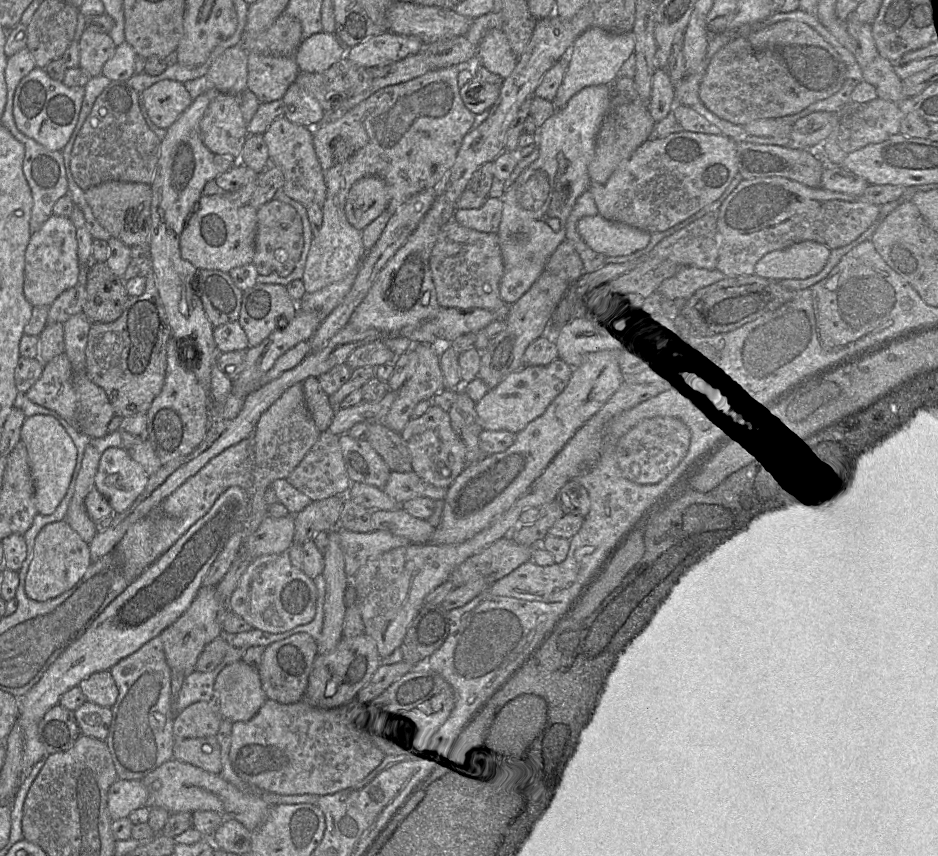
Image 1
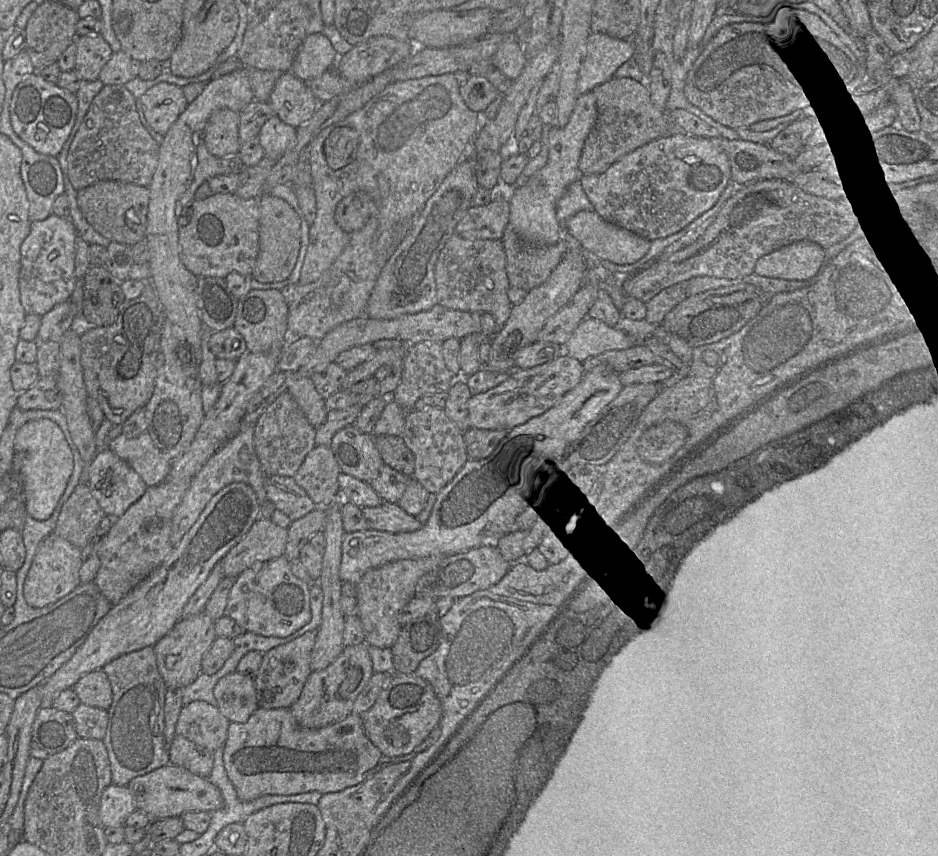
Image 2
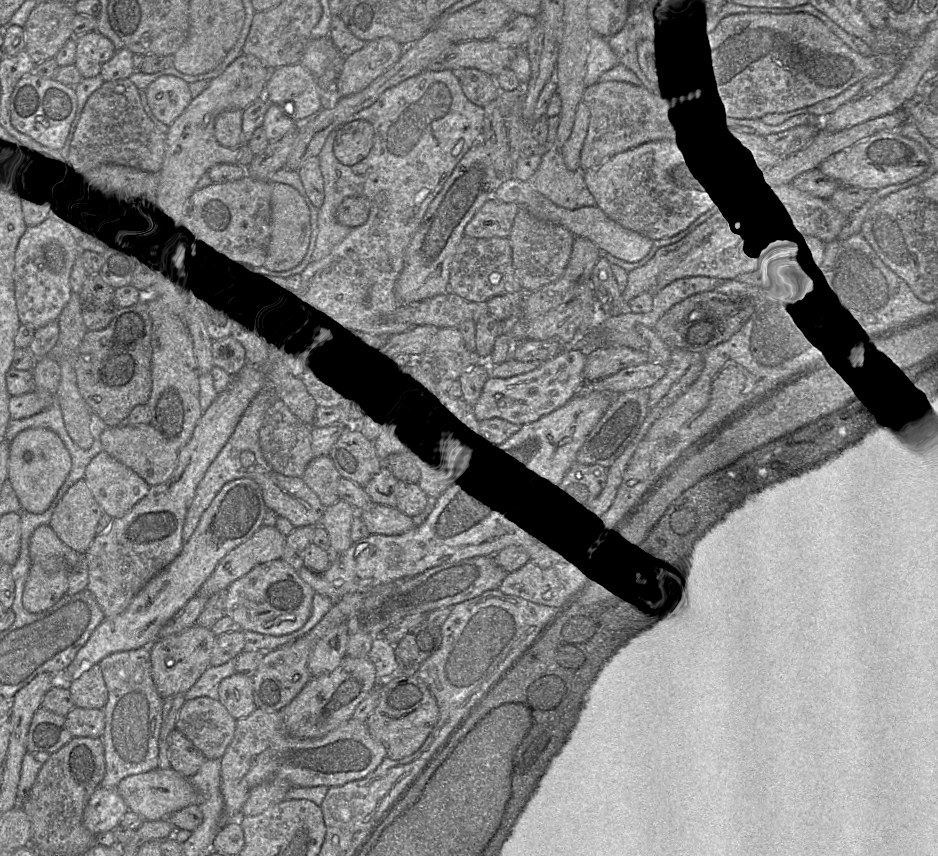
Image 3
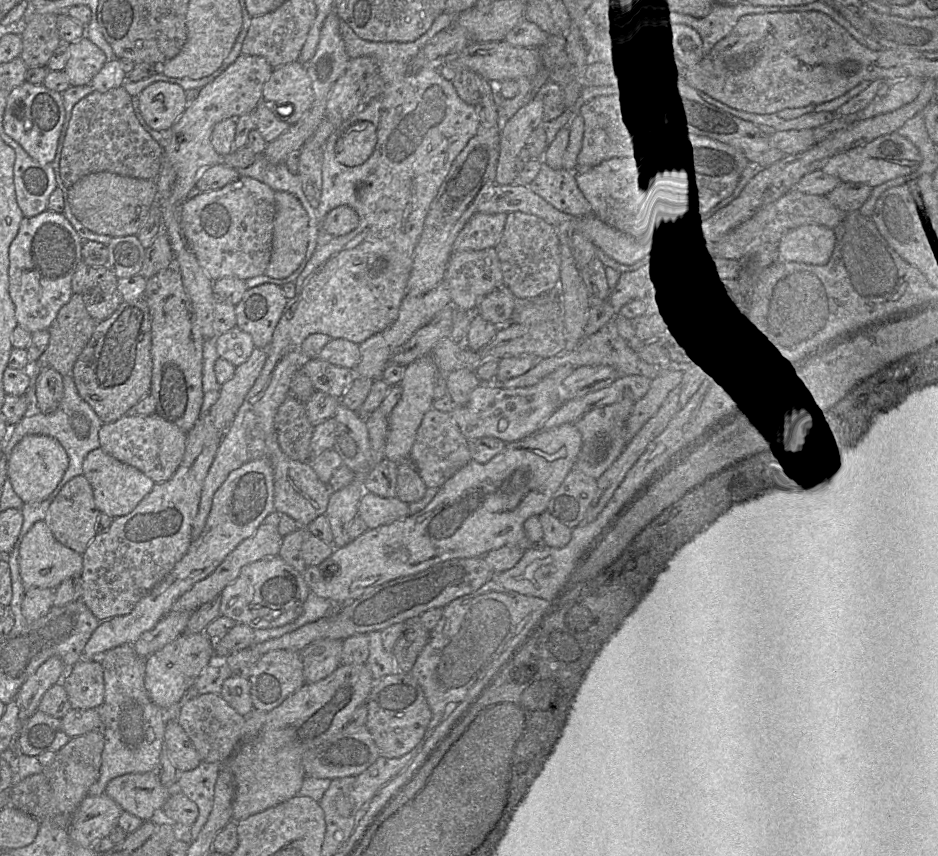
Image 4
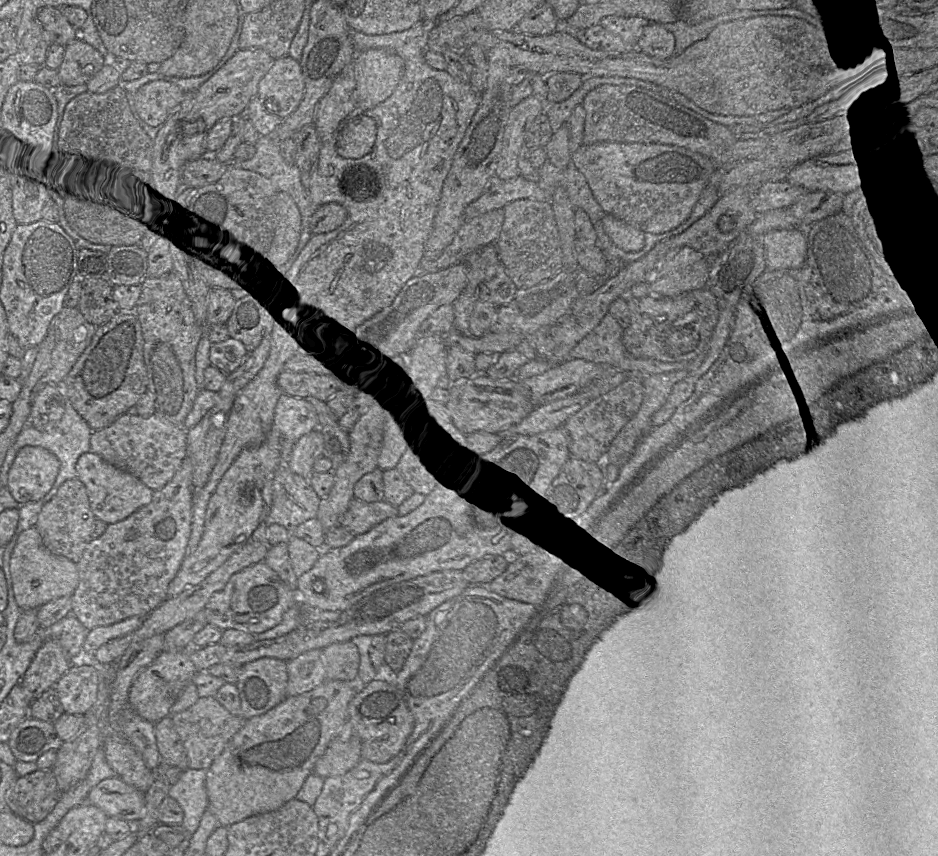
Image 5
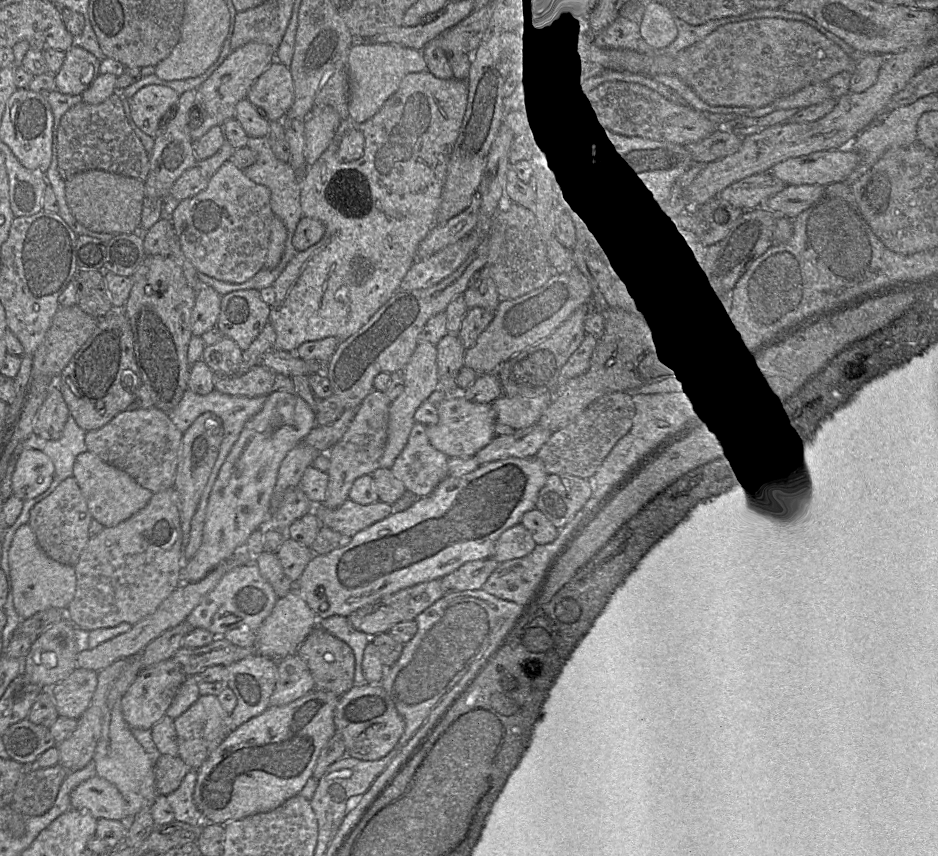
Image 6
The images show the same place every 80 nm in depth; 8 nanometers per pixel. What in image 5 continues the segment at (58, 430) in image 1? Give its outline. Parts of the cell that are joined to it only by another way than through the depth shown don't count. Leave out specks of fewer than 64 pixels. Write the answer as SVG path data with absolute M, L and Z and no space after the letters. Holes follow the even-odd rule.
M24 446L8 472L8 489L22 504L42 499L52 488L60 462L50 451L39 446Z

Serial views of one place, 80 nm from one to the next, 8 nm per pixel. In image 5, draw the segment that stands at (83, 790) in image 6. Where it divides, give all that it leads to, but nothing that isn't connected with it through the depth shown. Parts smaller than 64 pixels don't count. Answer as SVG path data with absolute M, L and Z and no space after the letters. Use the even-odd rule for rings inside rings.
M117 776L99 782L86 802L103 810L109 818L137 823L145 816L145 793Z

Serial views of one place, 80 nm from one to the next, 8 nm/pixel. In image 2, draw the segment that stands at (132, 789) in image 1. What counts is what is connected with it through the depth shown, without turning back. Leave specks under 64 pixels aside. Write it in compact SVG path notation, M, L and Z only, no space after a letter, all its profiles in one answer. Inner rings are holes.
M110 784L101 796L99 818L105 828L124 826L126 818L136 809L134 796L127 786Z

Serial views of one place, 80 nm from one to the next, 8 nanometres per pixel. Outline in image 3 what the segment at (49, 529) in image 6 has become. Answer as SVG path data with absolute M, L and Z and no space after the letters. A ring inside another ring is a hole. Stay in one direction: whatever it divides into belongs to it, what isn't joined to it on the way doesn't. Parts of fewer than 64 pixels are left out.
M80 479L64 494L48 525L65 545L82 555L90 547L96 536L96 526L103 513L88 488L85 479Z

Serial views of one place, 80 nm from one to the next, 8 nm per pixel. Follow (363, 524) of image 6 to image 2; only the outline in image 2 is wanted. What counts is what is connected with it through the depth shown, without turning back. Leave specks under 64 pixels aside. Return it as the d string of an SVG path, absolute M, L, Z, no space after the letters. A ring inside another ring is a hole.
M382 502L377 507L362 508L362 513L370 530L374 531L401 534L415 532L423 526L396 504Z

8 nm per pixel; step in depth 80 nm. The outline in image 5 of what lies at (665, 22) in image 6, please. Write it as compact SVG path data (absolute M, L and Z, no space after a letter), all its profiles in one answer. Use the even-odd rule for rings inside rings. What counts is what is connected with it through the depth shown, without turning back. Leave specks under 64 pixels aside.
M651 22L642 28L638 50L656 58L669 58L674 55L675 38L663 24Z

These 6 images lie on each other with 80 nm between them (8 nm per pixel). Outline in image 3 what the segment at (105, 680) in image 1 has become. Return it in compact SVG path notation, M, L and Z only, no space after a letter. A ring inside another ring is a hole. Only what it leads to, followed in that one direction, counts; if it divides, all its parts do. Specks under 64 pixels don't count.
M99 664L83 669L67 684L76 707L104 709L108 690Z

